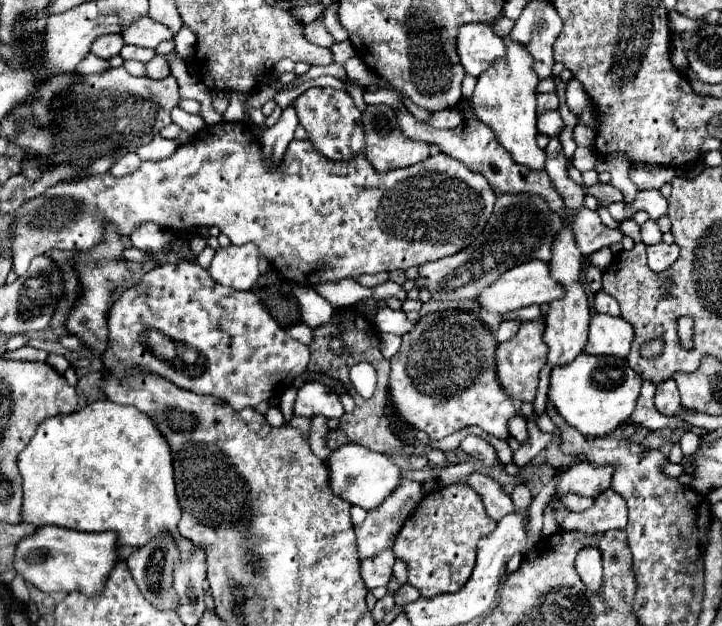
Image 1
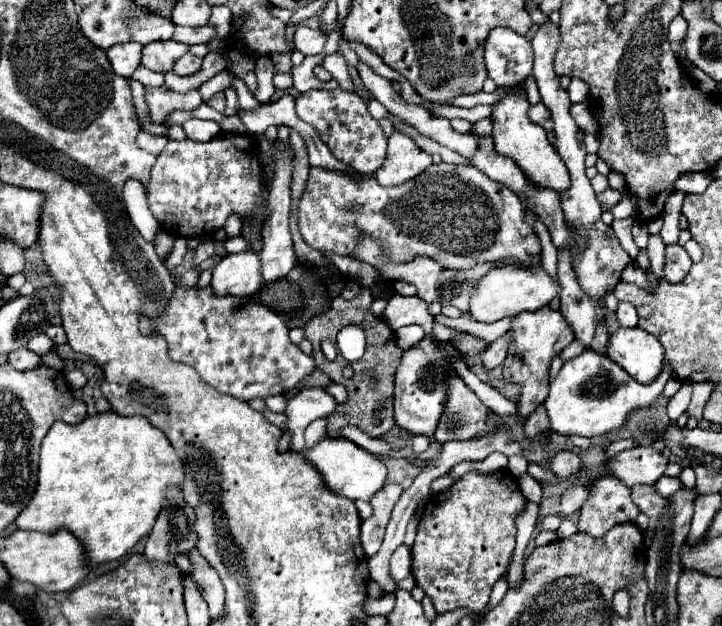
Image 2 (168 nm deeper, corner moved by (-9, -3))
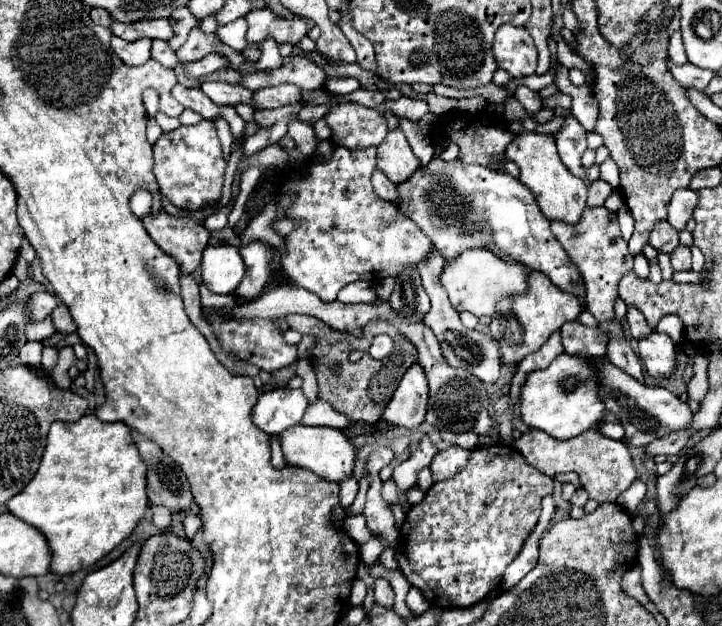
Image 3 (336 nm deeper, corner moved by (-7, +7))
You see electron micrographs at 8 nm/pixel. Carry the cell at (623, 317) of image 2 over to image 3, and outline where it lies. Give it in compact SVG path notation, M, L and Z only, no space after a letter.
M628 306L628 312L626 312L626 322L628 322L628 328L630 328L630 334L638 340L638 338L644 338L646 334L650 334L652 330L648 328L642 312L638 308L632 308Z

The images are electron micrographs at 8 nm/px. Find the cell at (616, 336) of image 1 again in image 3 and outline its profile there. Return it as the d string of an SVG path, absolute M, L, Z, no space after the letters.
M652 332L644 340L638 340L638 356L650 376L672 374L676 366L676 346L668 334Z

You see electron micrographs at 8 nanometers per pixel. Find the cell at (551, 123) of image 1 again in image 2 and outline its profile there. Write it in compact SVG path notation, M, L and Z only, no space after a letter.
M538 102L538 104L534 104L534 106L528 108L528 118L530 118L534 124L542 126L544 130L548 130L548 132L554 128L554 124L550 122L550 112L546 110L546 106L544 106L542 102Z

